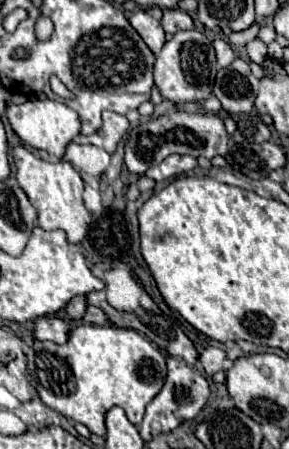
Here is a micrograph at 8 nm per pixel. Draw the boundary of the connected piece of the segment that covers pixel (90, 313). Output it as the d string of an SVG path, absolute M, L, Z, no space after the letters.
M89 306L87 312L85 312L85 316L83 316L83 320L89 322L89 324L99 324L99 326L107 324L107 316L105 316L103 310L97 308L97 306Z

